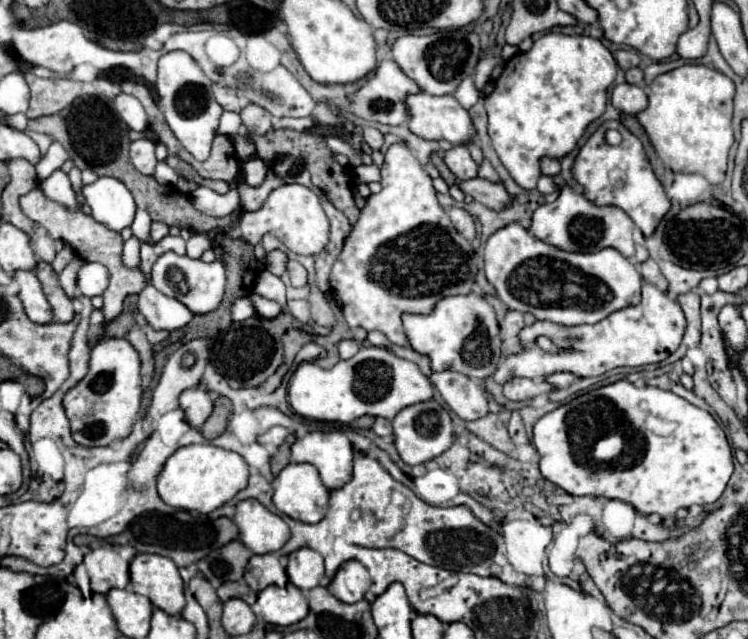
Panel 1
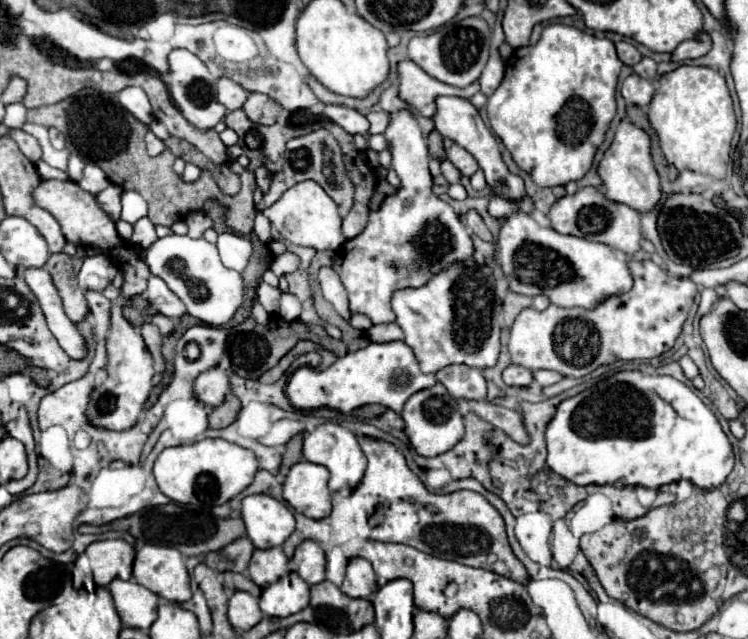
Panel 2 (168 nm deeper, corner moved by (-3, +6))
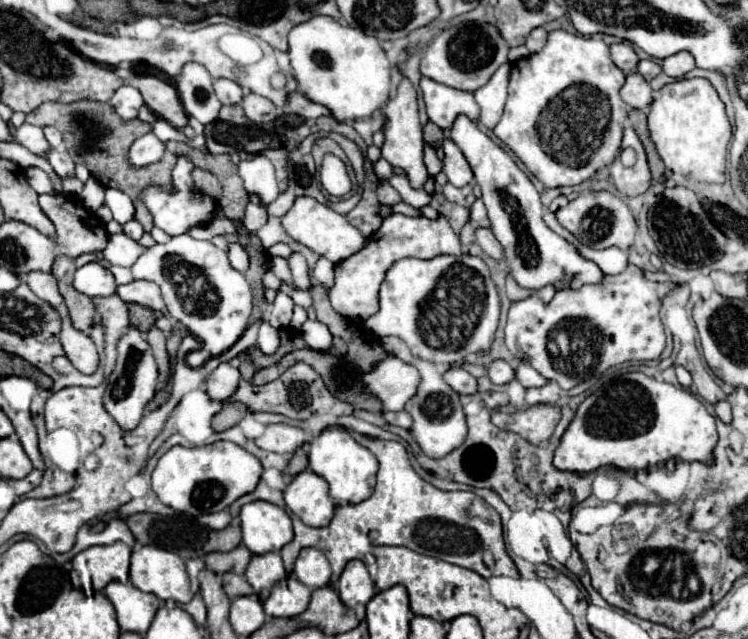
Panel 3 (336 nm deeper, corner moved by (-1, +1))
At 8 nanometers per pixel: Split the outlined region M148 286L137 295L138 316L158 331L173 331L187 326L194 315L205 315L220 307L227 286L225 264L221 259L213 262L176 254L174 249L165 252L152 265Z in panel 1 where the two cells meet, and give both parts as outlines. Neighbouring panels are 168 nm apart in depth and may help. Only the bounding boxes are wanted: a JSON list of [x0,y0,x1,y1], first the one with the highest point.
[[148,249,227,315],[137,284,195,331]]

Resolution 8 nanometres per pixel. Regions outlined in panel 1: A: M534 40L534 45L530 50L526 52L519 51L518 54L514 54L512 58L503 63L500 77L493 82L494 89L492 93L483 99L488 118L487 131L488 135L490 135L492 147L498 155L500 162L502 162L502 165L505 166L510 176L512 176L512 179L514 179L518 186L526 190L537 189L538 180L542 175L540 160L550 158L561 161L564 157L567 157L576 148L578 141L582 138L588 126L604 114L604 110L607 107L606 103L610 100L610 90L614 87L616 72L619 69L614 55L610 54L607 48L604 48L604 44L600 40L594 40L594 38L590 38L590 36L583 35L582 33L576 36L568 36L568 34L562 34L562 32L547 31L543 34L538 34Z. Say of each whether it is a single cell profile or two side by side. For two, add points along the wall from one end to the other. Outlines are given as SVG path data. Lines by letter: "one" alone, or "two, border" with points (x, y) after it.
A: one

